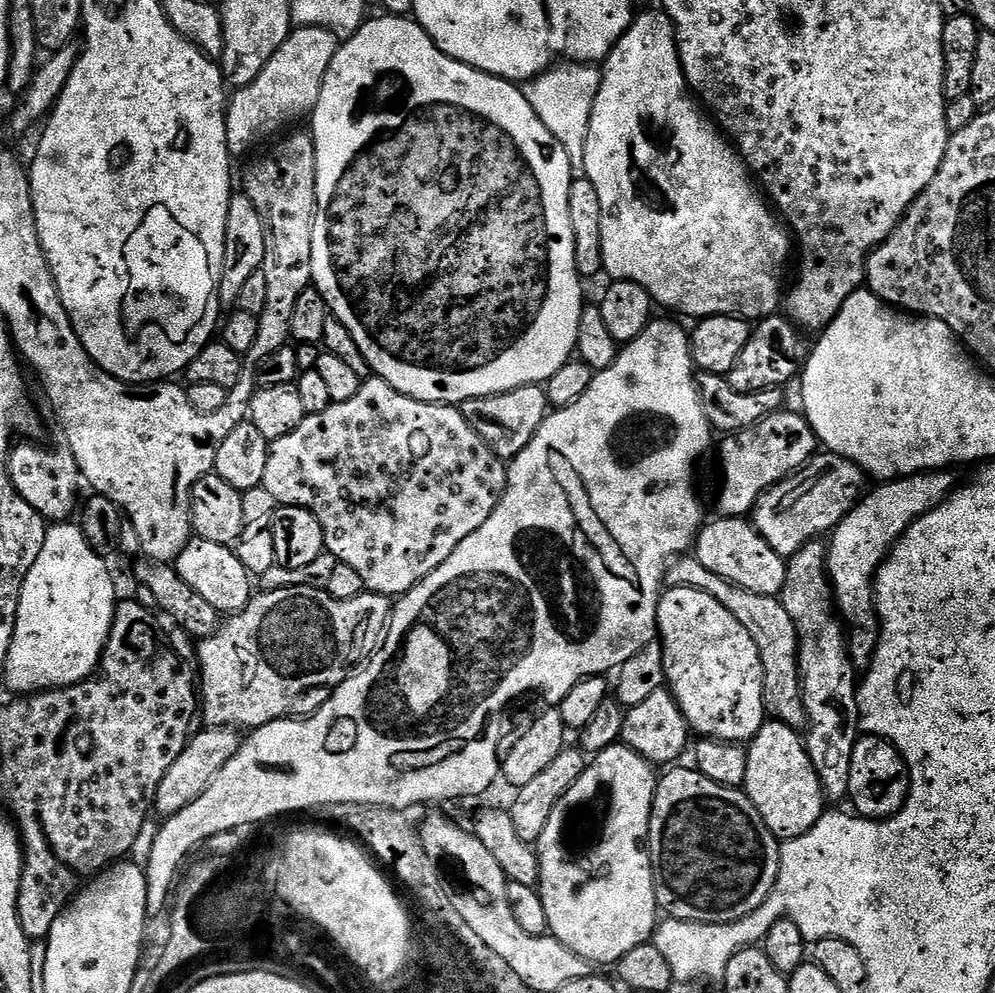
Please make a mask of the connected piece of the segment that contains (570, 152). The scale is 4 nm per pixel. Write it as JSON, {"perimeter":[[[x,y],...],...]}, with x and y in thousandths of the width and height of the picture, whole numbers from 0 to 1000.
{"perimeter":[[[563,62],[558,66],[530,82],[526,90],[527,98],[537,107],[537,115],[545,119],[545,127],[565,143],[569,155],[573,159],[576,178],[587,177],[587,160],[589,151],[587,144],[591,138],[593,115],[597,107],[597,99],[603,90],[605,73],[602,67],[591,62]]]}

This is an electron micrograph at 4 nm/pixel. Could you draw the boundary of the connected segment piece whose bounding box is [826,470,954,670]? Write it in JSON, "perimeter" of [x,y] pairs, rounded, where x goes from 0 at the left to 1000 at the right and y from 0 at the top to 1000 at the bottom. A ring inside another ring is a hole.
{"perimeter":[[[942,473],[939,475],[924,475],[921,479],[909,479],[905,483],[894,483],[884,485],[879,488],[880,492],[876,496],[865,498],[860,508],[846,522],[846,526],[834,537],[834,543],[831,545],[832,554],[832,580],[836,583],[836,595],[838,597],[838,608],[842,613],[843,619],[850,625],[853,633],[861,632],[860,637],[854,640],[854,656],[856,658],[856,667],[861,674],[871,674],[876,667],[876,659],[880,656],[880,647],[882,644],[881,628],[882,621],[878,611],[878,585],[880,576],[887,568],[892,557],[901,549],[901,545],[908,540],[909,535],[913,533],[927,518],[934,516],[936,512],[951,503],[953,496],[958,494],[957,487],[958,476],[953,473]]]}

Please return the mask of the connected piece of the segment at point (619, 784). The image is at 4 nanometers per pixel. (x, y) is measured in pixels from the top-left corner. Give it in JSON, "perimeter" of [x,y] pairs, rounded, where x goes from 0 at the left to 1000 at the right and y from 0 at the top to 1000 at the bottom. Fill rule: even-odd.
{"perimeter":[[[626,747],[613,751],[594,762],[585,783],[581,783],[581,788],[577,788],[577,792],[573,792],[573,796],[565,800],[561,812],[557,812],[553,819],[549,836],[545,836],[545,844],[541,848],[541,897],[545,912],[549,912],[551,938],[573,958],[591,967],[596,973],[618,972],[625,961],[633,961],[637,953],[645,953],[656,946],[661,930],[659,886],[655,883],[655,866],[651,862],[649,847],[660,784],[660,774],[649,763],[630,753]],[[606,794],[611,797],[611,819],[607,822],[607,835],[604,836],[599,850],[589,851],[584,858],[575,858],[579,850],[575,846],[567,846],[567,837],[570,836],[575,821],[582,814],[589,813],[594,806],[601,805]]]}

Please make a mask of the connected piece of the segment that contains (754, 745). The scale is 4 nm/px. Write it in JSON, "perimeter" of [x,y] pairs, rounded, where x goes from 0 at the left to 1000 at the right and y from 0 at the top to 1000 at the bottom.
{"perimeter":[[[773,724],[751,750],[751,755],[750,788],[746,797],[754,804],[754,808],[758,808],[758,816],[762,816],[766,828],[770,828],[770,832],[785,848],[810,840],[828,823],[830,803],[828,793],[818,775],[818,767],[814,767],[809,742],[801,734],[790,731],[785,725]]]}

